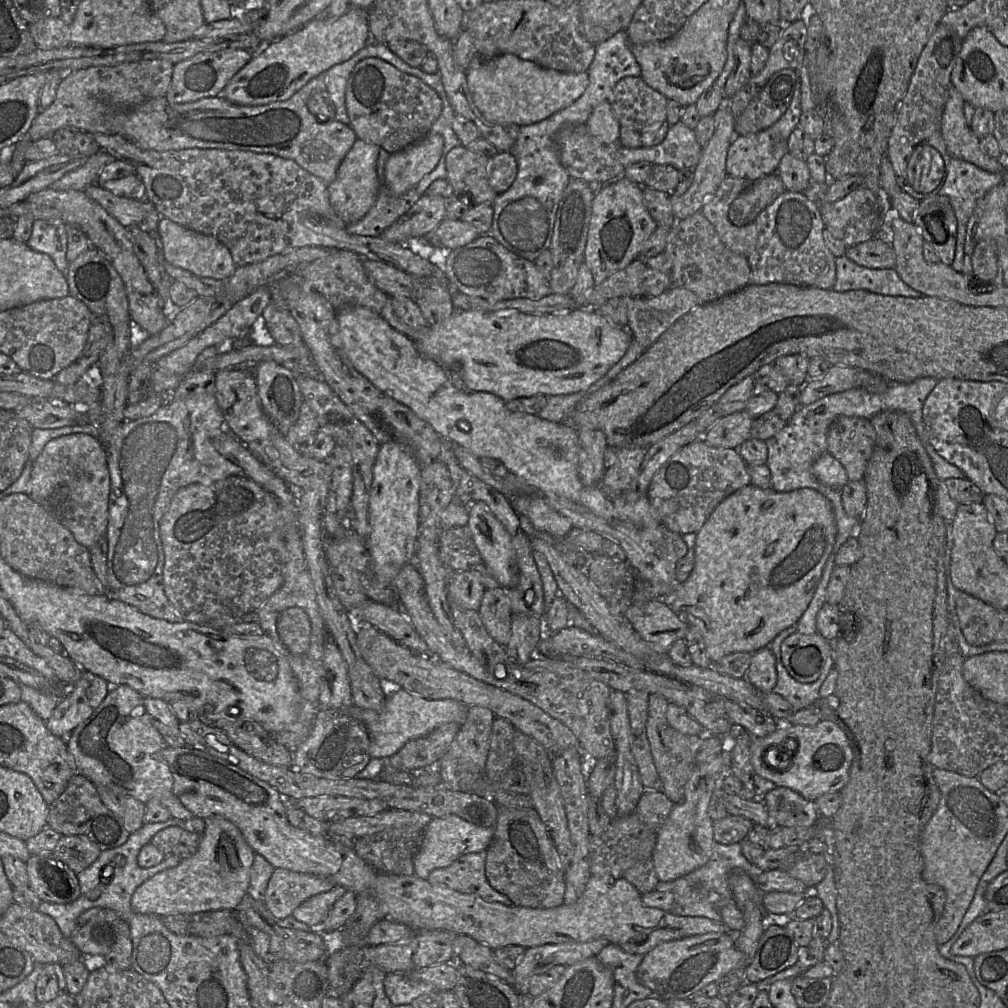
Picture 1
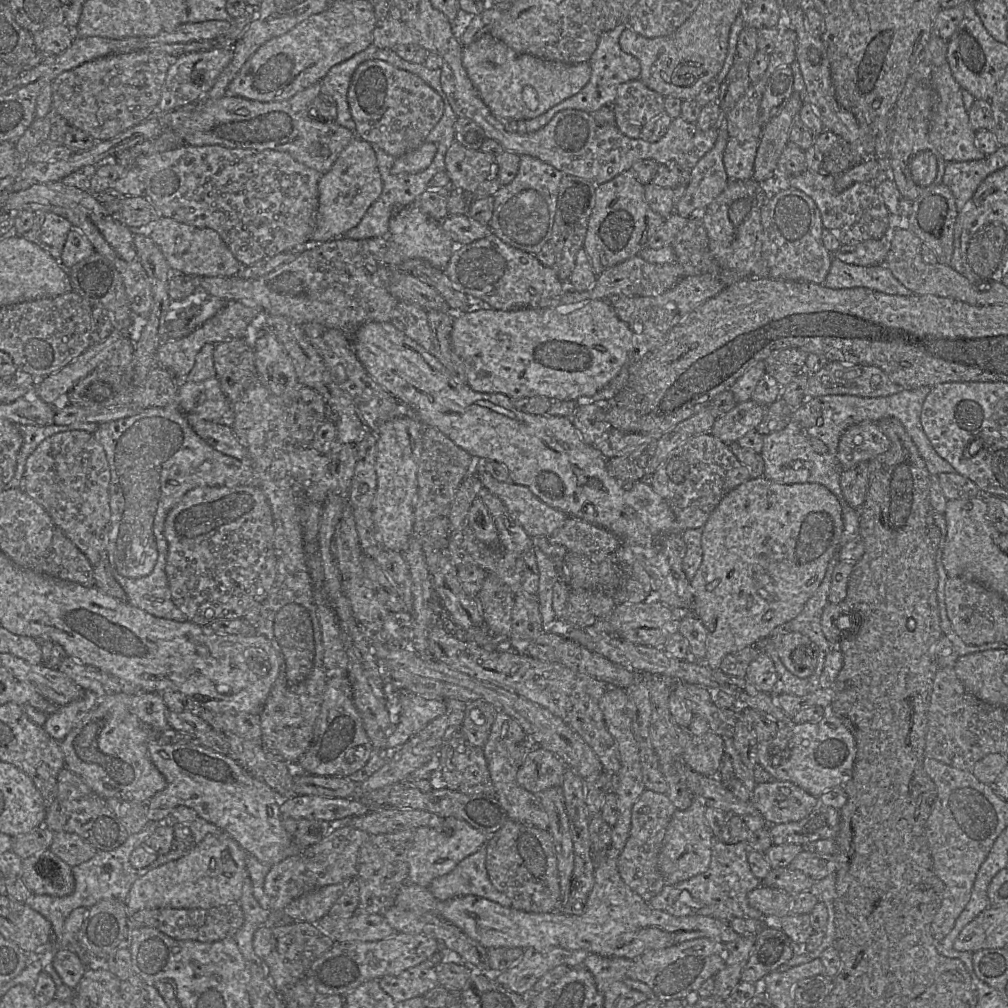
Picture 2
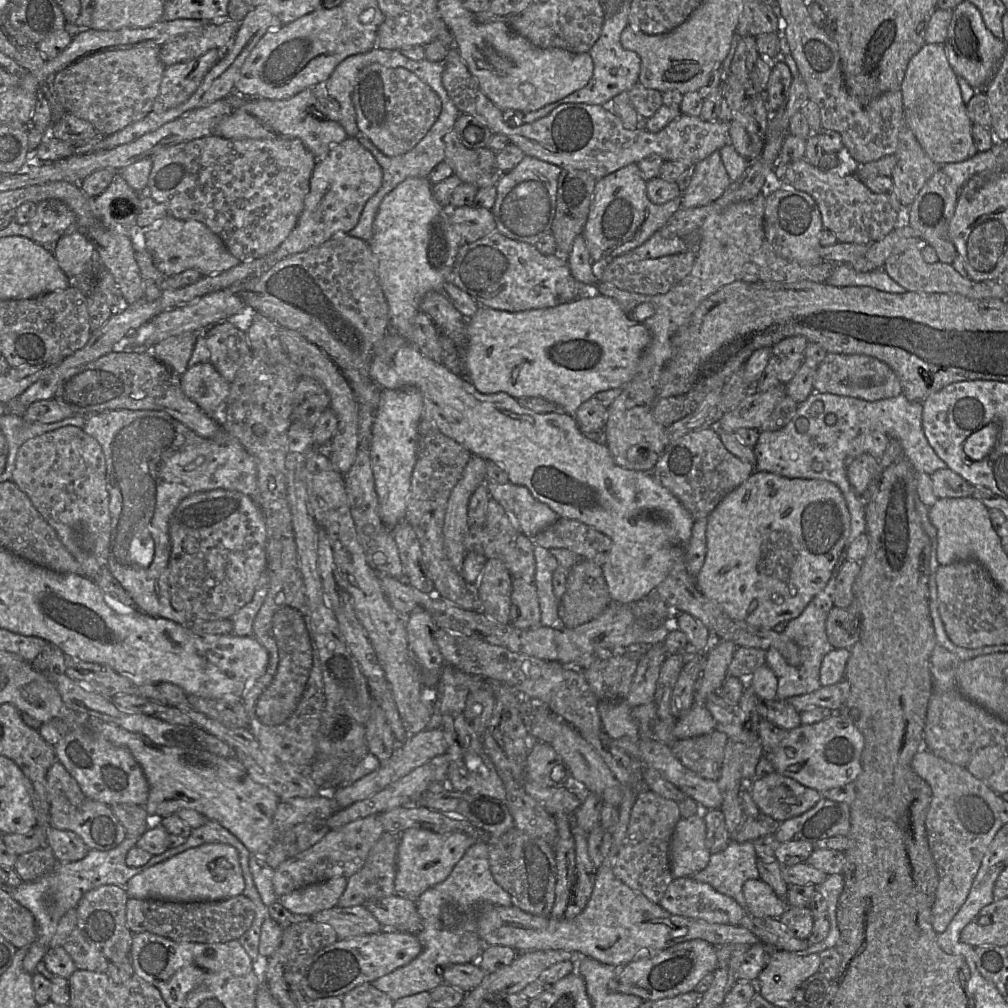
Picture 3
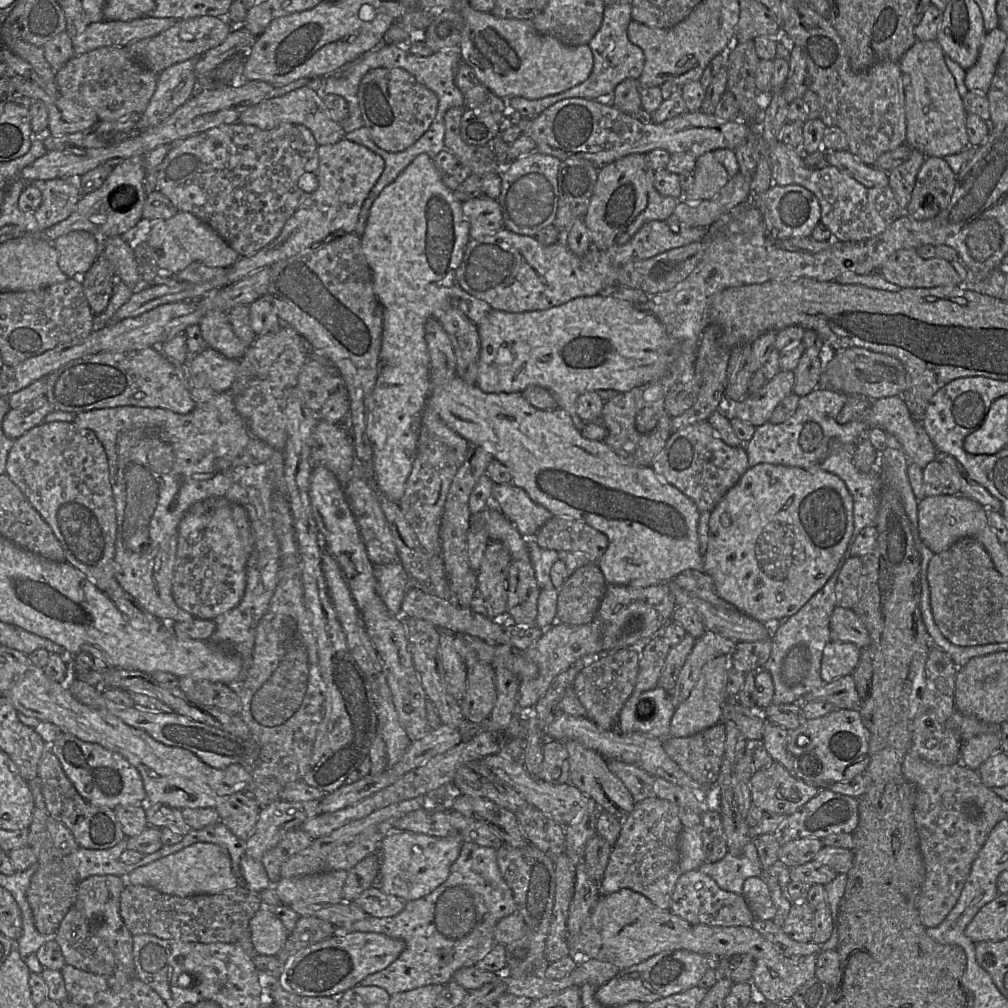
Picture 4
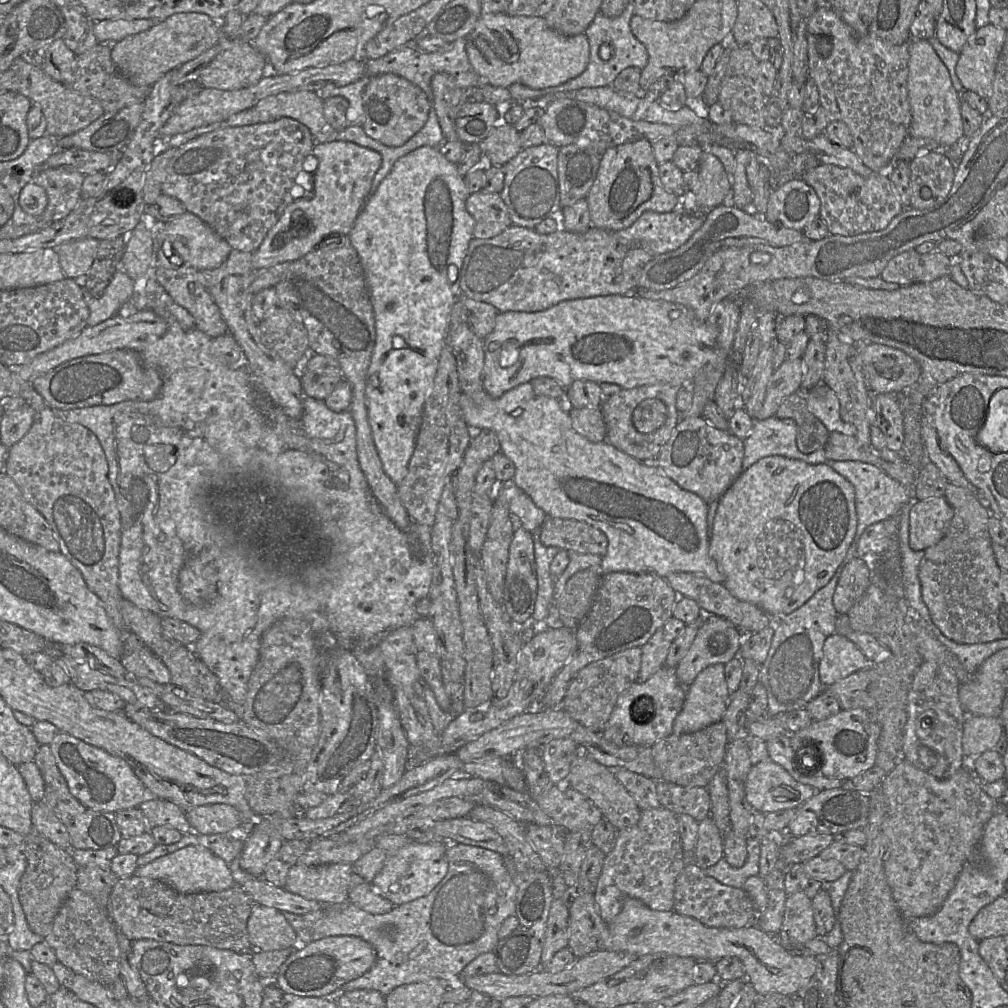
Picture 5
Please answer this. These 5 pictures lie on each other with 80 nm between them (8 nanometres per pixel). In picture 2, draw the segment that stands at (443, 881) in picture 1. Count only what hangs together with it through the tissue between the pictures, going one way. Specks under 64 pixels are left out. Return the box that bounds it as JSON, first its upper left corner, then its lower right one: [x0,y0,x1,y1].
[428,847,511,907]

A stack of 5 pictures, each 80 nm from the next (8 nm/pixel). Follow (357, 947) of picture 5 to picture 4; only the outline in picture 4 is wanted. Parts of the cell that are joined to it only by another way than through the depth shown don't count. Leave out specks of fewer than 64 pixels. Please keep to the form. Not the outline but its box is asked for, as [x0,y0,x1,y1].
[278,933,405,997]

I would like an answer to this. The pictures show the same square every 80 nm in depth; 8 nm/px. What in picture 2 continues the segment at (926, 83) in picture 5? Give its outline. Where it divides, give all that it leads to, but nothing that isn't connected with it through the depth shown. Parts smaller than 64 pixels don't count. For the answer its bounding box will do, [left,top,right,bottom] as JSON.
[928,62,985,162]

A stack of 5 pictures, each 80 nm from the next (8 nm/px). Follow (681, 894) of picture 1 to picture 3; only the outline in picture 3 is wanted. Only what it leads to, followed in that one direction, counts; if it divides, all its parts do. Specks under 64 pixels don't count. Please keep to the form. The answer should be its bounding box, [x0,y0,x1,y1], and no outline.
[691,841,759,910]

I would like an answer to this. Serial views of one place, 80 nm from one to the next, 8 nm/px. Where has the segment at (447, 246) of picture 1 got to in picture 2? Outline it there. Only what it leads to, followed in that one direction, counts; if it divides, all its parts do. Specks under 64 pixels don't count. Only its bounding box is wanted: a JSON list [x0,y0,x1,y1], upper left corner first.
[442,215,491,246]

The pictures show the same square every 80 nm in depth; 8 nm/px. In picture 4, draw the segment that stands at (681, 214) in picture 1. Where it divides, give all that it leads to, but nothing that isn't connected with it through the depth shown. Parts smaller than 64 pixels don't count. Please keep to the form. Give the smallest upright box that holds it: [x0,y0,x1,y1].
[684,151,730,203]

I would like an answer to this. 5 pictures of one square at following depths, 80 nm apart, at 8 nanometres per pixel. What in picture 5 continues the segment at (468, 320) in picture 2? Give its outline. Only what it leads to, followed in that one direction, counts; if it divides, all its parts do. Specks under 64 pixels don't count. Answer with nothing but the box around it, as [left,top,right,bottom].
[482,294,730,398]

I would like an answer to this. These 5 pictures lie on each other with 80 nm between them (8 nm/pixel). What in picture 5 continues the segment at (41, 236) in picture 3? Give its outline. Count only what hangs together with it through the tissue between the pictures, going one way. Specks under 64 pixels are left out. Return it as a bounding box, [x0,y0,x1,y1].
[34,169,84,222]

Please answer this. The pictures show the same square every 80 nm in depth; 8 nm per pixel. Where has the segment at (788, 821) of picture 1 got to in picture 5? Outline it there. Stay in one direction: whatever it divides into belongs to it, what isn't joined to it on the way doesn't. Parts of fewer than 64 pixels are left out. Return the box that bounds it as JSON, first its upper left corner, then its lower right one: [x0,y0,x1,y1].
[745,758,816,814]

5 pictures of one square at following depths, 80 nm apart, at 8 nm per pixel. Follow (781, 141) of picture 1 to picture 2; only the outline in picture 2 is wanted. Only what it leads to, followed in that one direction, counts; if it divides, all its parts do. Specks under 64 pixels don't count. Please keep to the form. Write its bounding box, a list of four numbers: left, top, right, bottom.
[723,138,760,181]

